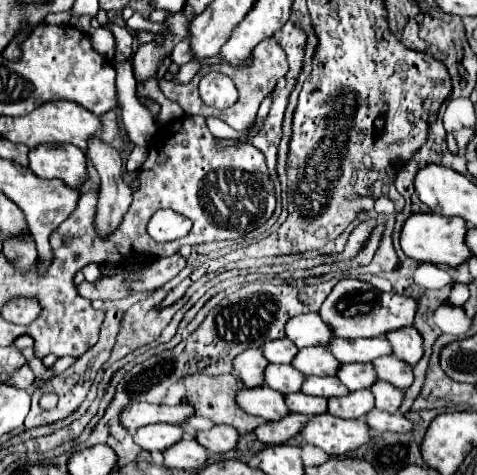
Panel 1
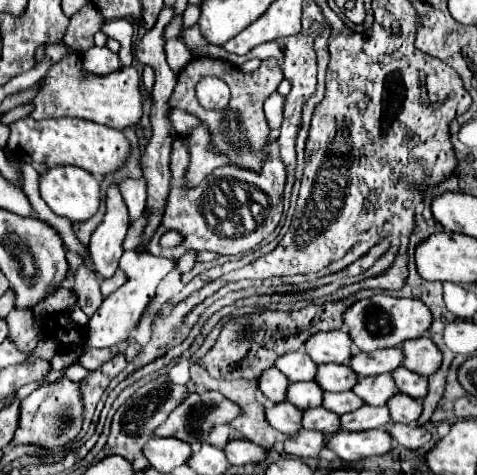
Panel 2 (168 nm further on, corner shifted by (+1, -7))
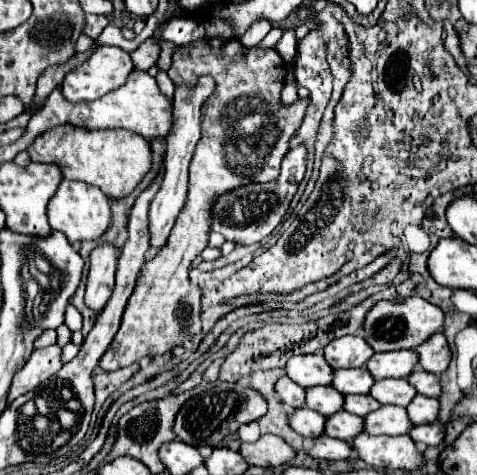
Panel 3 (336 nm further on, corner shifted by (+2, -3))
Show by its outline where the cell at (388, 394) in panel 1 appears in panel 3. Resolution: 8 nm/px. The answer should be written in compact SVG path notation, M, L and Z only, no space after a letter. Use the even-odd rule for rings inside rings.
M418 394L406 410L408 410L408 416L414 424L432 424L432 422L438 422L440 404L436 398L428 398L428 396Z

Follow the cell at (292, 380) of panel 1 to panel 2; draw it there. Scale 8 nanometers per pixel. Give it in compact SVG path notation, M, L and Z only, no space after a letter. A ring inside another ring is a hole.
M313 380L311 382L289 382L287 400L301 410L311 408L311 406L321 406L323 390Z

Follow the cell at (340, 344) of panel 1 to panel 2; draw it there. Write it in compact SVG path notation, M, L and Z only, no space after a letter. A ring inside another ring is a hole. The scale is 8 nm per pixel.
M381 348L379 352L357 352L349 360L349 368L357 376L375 376L383 372L393 372L403 362L401 348Z

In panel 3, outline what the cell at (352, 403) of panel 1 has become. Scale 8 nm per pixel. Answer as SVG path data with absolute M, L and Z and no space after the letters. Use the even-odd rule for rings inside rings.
M382 406L376 412L364 416L368 434L386 434L386 436L404 436L414 426L406 416L406 408L402 406Z

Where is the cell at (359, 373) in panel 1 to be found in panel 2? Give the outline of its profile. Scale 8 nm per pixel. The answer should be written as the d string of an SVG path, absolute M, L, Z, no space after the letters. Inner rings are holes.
M383 374L383 376L367 376L367 378L359 378L359 384L355 384L353 390L365 404L371 406L383 406L393 394L397 394L397 386L391 378L391 374Z

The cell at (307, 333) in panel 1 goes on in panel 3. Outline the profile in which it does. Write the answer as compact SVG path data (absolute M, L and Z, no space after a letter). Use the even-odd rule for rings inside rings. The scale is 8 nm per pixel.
M342 336L324 348L324 358L332 368L362 368L374 350L362 336Z

